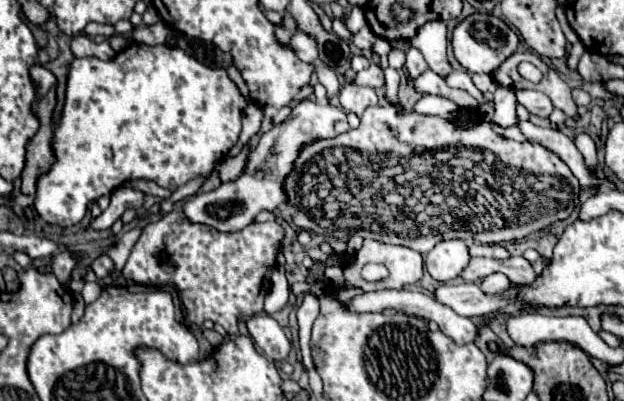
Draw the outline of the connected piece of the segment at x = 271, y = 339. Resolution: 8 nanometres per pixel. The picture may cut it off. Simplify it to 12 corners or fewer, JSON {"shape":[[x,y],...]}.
{"shape":[[266,313],[248,319],[254,343],[272,361],[292,349],[282,327]]}

